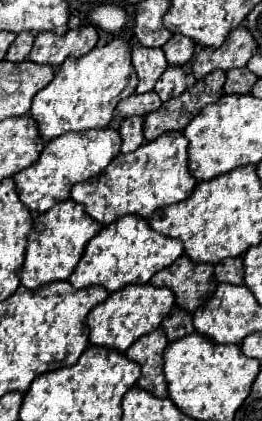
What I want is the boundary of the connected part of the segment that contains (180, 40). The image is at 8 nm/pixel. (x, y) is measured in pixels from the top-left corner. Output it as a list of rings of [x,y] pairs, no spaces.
[[[172,36],[164,46],[162,46],[162,50],[164,50],[164,54],[166,54],[166,60],[168,60],[168,64],[170,66],[182,66],[182,64],[186,64],[192,56],[194,56],[194,46],[196,46],[196,42],[194,40],[190,40],[190,38],[186,38],[186,36]]]

